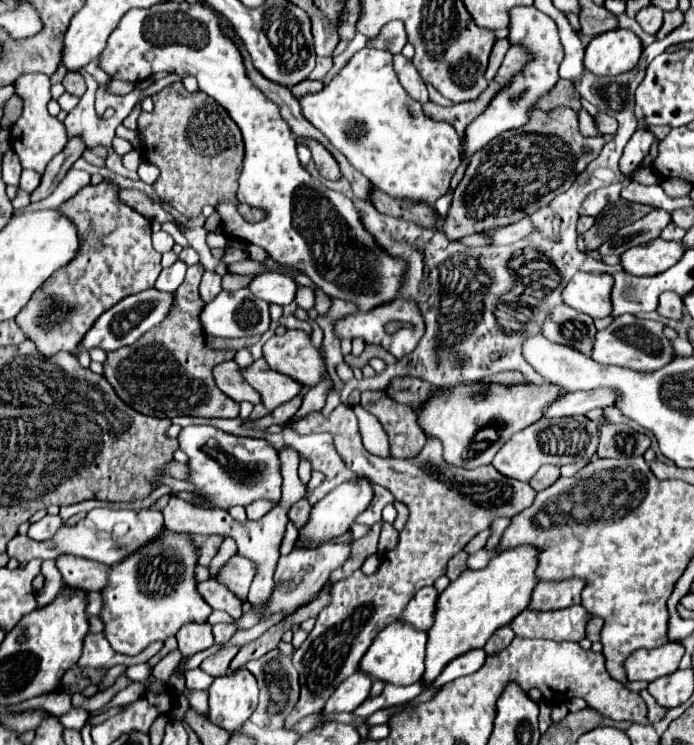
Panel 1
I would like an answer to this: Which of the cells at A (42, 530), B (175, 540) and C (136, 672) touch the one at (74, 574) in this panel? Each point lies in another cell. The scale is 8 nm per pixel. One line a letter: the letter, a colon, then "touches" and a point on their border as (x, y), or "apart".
A: apart
B: touches (105, 578)
C: apart

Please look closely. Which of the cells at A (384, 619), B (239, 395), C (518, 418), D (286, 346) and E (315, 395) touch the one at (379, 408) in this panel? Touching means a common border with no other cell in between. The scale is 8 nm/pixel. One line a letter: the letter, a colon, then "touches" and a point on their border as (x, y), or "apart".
A: touches (411, 457)
B: apart
C: touches (419, 423)
D: apart
E: apart

